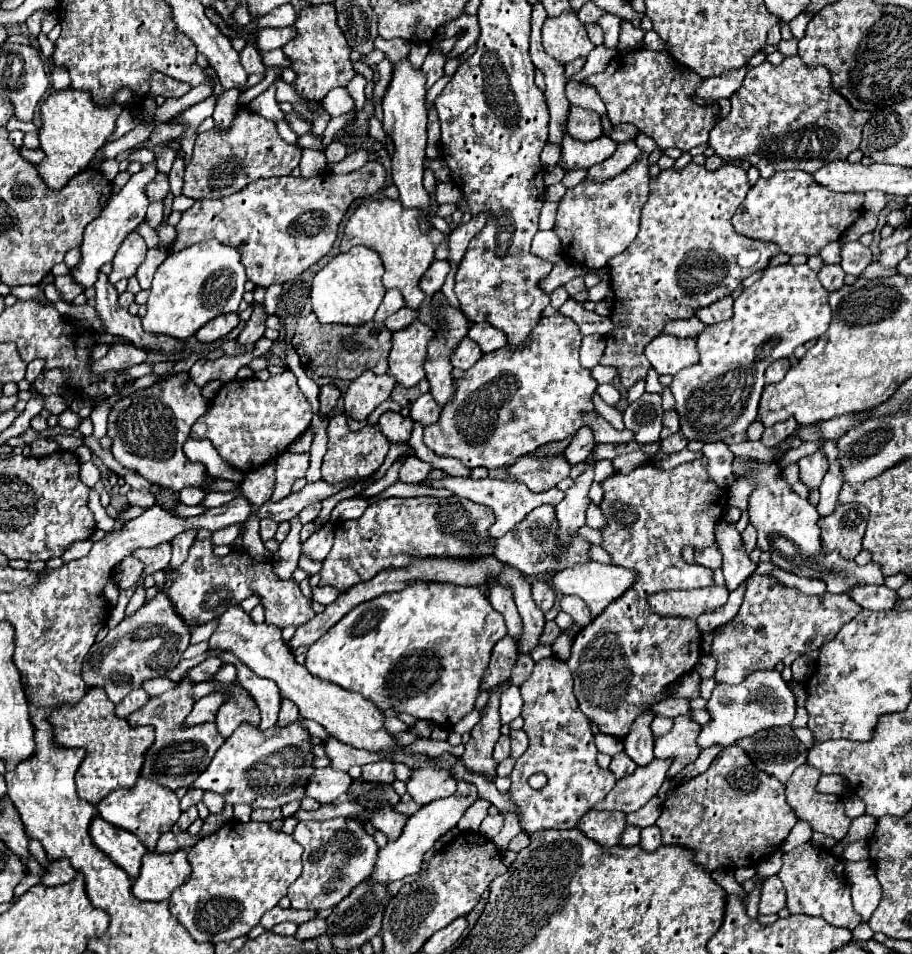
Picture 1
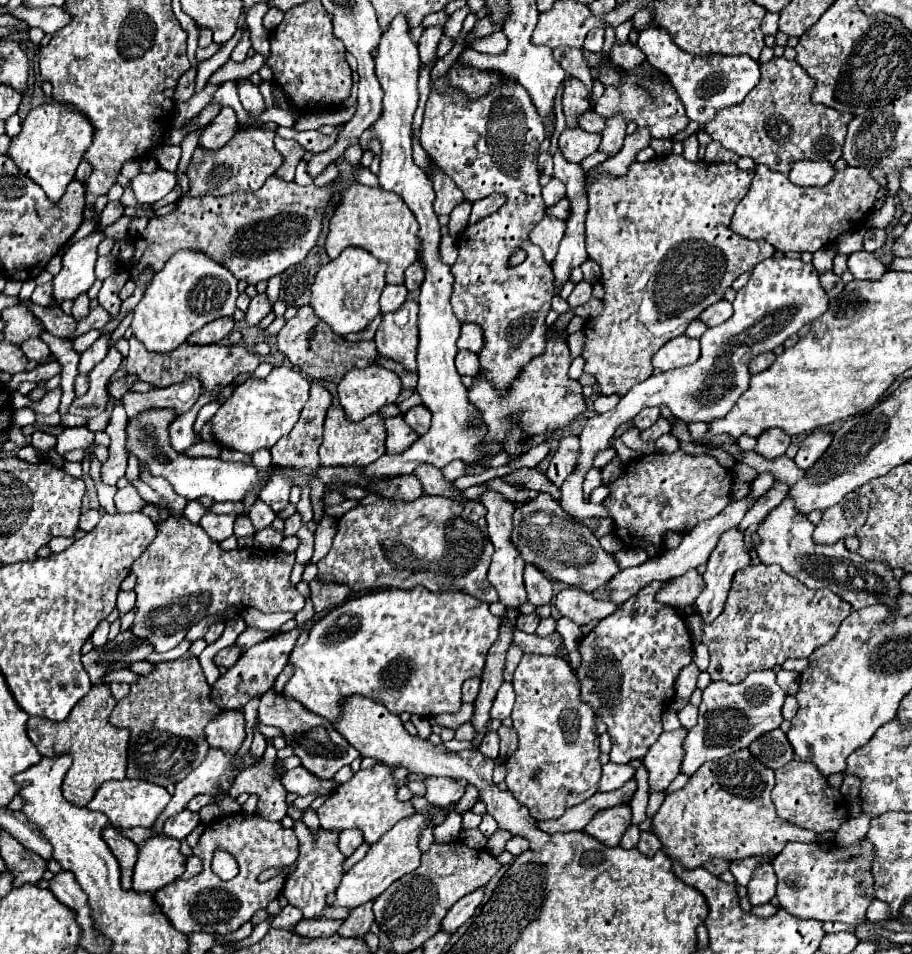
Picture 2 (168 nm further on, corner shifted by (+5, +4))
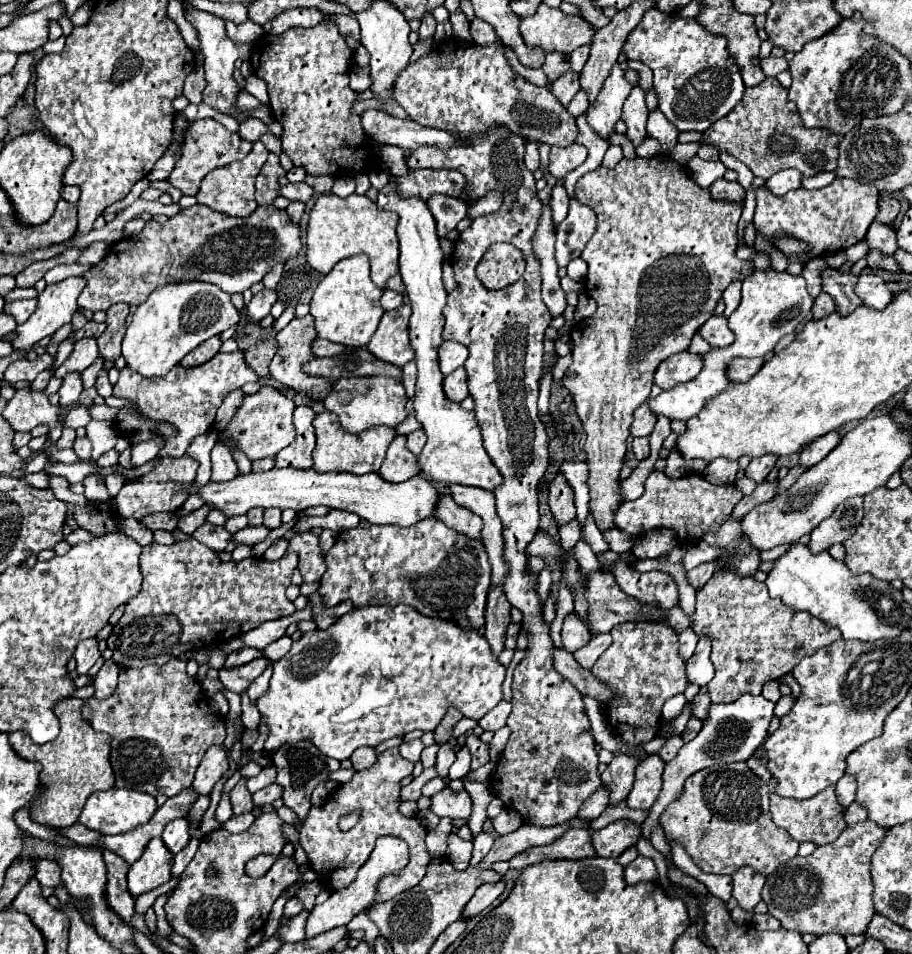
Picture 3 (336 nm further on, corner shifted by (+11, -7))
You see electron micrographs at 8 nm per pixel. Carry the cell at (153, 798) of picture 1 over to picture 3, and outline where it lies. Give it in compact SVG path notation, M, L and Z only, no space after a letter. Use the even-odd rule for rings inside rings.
M114 787L108 791L96 791L94 795L88 797L88 801L82 809L82 815L80 815L80 823L86 825L88 829L102 831L104 835L122 835L122 833L134 831L136 827L148 823L156 809L158 809L158 805L152 795L132 791L132 789L116 789Z

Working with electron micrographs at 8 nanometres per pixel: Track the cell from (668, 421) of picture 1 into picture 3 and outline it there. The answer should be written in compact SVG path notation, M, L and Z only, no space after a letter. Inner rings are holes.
M636 437L632 442L632 450L635 457L641 461L650 455L650 447L648 447L648 437Z

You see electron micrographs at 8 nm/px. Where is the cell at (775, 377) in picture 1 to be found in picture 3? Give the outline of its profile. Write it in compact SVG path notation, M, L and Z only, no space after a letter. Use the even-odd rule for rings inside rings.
M756 357L756 359L734 359L728 365L728 377L736 383L744 383L748 381L752 375L756 375L764 365L764 359Z

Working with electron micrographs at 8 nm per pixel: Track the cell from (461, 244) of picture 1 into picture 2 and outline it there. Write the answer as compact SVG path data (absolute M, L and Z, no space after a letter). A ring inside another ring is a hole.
M490 194L490 196L474 202L472 214L470 214L470 224L486 218L486 216L492 214L492 212L496 212L504 202L506 202L506 196L504 196L504 194Z

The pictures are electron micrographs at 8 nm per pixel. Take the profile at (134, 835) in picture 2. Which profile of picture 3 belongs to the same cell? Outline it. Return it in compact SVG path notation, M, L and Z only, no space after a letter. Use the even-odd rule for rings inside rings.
M74 823L72 827L64 829L64 835L66 835L68 839L72 839L74 843L80 843L80 845L90 845L92 841L104 837L104 835L100 835L98 831L92 831L92 829L88 829L88 827L80 825L80 823Z

